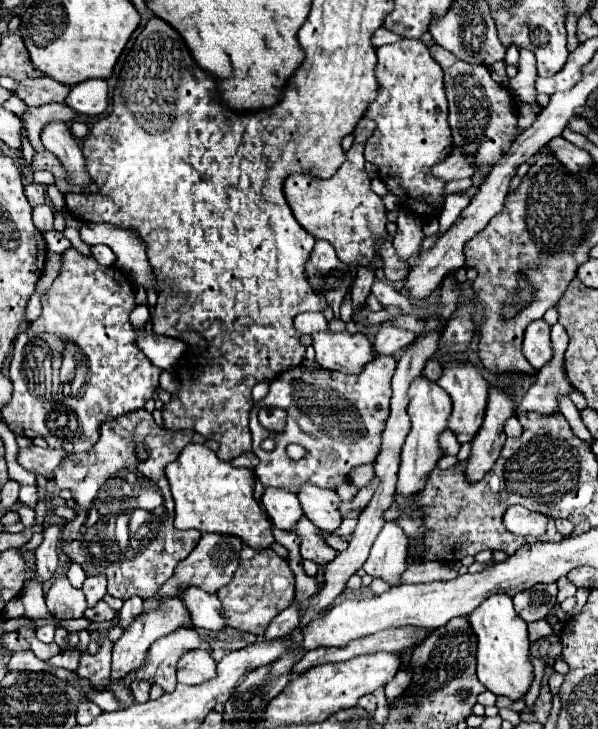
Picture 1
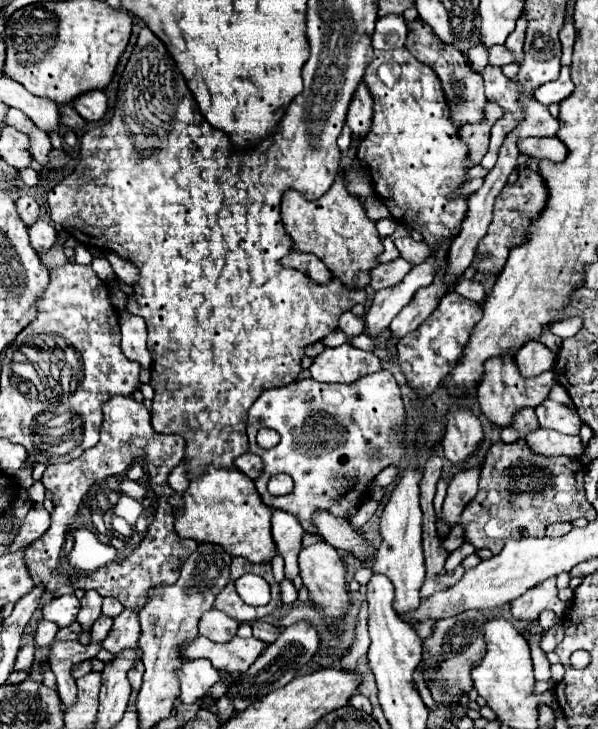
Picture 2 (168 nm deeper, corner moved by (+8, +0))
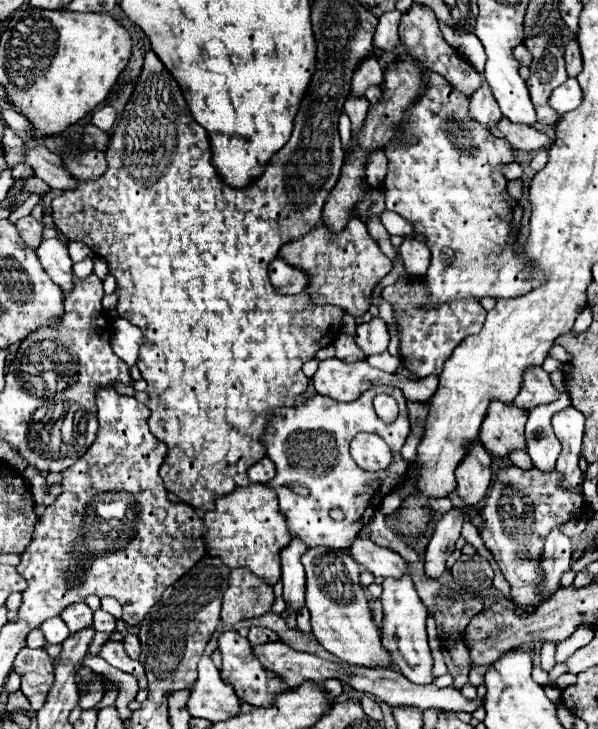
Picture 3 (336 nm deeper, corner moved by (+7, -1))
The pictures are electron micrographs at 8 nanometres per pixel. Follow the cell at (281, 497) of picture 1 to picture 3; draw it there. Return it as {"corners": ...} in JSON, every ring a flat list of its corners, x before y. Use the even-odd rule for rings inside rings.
{"corners":[[292,537,292,541,280,551,284,601,294,609,300,609,304,605,306,577,304,577,304,567,300,563,304,551,308,551,308,547,304,541,300,541,300,537]]}

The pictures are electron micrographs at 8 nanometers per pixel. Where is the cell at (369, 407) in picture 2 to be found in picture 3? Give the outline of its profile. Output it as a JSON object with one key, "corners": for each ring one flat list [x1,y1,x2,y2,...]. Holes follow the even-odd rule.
{"corners":[[372,385,352,403,334,401,332,397,316,393,302,405,278,407,268,417,266,431,260,441,266,447,268,459,272,459,276,465,276,477,268,483,268,487,272,487,278,495,280,511,286,517,290,533,304,539,308,547,324,545,332,549,348,549,350,541,356,539,360,529,370,523,382,499,402,483,402,477,408,471,408,463,402,461,400,449,406,443,408,433,410,425,406,413,406,397,398,387],[378,393,392,395,400,405,398,419,392,425,380,421,372,407,372,399],[360,431,376,433,390,445,394,459,386,471,368,473,354,463,348,447,352,437],[294,483,304,485,308,489,308,495,298,495,294,489,290,489],[334,507,344,511,342,521,332,521,330,511]]}

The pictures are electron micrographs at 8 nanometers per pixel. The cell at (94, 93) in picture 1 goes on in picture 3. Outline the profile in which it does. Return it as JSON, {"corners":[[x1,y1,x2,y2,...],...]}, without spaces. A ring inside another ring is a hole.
{"corners":[[102,105,92,113,92,123,102,131,110,131,116,121,116,111,110,105]]}

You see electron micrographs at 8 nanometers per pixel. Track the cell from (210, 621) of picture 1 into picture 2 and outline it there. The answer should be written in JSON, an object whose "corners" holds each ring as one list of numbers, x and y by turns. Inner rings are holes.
{"corners":[[209,610,203,614,203,620,199,622,199,634,211,638,213,642,227,642,237,634,239,622,231,620,225,612]]}

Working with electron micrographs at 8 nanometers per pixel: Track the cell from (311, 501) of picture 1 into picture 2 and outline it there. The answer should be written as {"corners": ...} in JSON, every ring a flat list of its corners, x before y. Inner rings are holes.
{"corners":[[315,512,315,526,319,534,325,538,325,542,335,546,337,550,345,550,361,562,373,560,375,546,367,542,361,534,357,534,347,520,335,518,329,512]]}

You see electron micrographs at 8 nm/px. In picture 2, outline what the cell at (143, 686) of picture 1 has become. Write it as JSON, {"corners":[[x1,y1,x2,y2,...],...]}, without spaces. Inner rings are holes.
{"corners":[[137,660,137,662,135,662,135,668,131,668,131,670,127,672,127,676,129,676,129,682,131,682,133,690,139,690,139,688,141,688,141,676,143,676,143,662]]}

